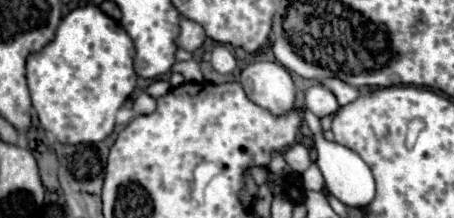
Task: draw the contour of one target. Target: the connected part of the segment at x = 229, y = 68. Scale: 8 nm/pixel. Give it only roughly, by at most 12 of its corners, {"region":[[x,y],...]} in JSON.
{"region":[[230,45],[212,49],[212,67],[222,75],[238,65]]}

